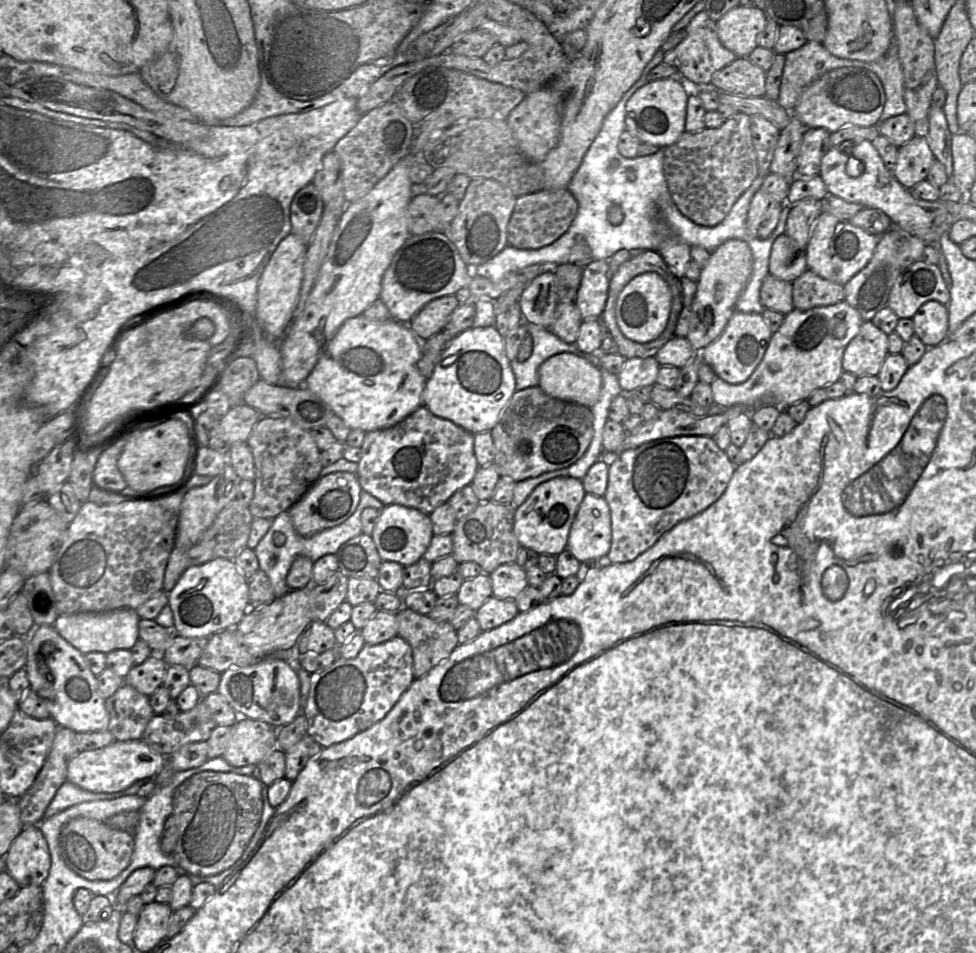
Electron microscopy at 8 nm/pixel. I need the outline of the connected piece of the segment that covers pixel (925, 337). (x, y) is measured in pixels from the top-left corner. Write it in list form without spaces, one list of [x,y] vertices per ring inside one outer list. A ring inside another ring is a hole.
[[[937,302],[924,303],[912,317],[914,335],[928,348],[938,346],[949,337],[947,306]]]

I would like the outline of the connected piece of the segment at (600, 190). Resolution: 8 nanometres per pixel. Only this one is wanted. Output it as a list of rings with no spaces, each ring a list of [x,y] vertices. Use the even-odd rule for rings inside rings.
[[[660,49],[654,54],[653,58],[643,69],[641,77],[622,96],[618,104],[606,116],[599,133],[595,137],[587,152],[585,153],[579,168],[577,169],[570,183],[568,184],[568,191],[574,196],[578,203],[578,211],[567,231],[552,244],[539,249],[518,249],[507,245],[497,255],[495,255],[487,262],[471,268],[472,272],[475,275],[490,279],[491,281],[499,281],[507,273],[523,269],[527,266],[534,264],[541,264],[543,266],[546,266],[546,269],[552,269],[553,267],[561,264],[571,264],[571,262],[569,262],[569,255],[571,253],[572,247],[576,243],[577,236],[581,236],[588,244],[591,250],[592,260],[608,260],[617,251],[622,249],[645,249],[657,251],[659,245],[665,239],[663,235],[657,233],[654,229],[654,219],[659,218],[660,209],[663,218],[669,224],[670,228],[674,231],[674,233],[677,234],[680,238],[682,238],[690,246],[701,246],[709,252],[712,252],[729,239],[739,239],[747,242],[752,252],[753,268],[750,279],[736,302],[736,311],[742,313],[762,314],[764,307],[760,303],[760,288],[764,279],[769,274],[769,259],[773,242],[779,235],[785,233],[786,221],[788,218],[788,214],[792,208],[792,204],[786,201],[783,202],[783,208],[780,214],[778,224],[768,238],[758,239],[751,236],[747,229],[748,209],[754,194],[761,188],[765,178],[761,175],[758,175],[756,179],[752,182],[752,184],[748,187],[748,189],[736,201],[736,203],[733,205],[726,217],[719,224],[713,227],[701,226],[695,224],[694,222],[683,216],[672,199],[663,172],[664,149],[659,149],[656,153],[651,155],[637,156],[635,158],[626,158],[622,156],[618,151],[618,140],[622,132],[625,130],[626,104],[639,88],[648,83],[649,72],[654,67],[663,62],[664,54],[665,52]],[[629,170],[633,170],[635,173],[635,179],[633,181],[629,181],[627,178],[627,172]]]

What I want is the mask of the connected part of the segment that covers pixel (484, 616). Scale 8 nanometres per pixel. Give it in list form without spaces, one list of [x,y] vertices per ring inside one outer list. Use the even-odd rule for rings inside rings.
[[[492,595],[475,611],[474,617],[482,631],[489,631],[509,622],[518,613],[515,600],[501,599]]]

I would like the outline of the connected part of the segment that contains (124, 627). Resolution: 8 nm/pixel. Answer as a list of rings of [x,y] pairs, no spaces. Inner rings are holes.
[[[119,608],[105,612],[59,614],[53,626],[81,654],[85,655],[90,652],[107,654],[114,650],[130,650],[134,646],[139,639],[139,619],[135,609]]]

